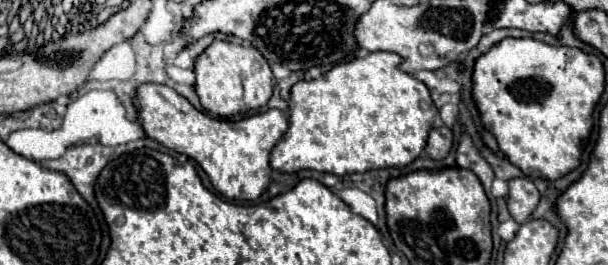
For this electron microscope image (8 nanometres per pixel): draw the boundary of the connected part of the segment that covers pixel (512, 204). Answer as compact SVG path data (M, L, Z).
M521 176L521 178L511 178L509 180L507 208L519 224L525 222L531 216L537 202L539 202L539 190L535 188L535 184L529 178Z

